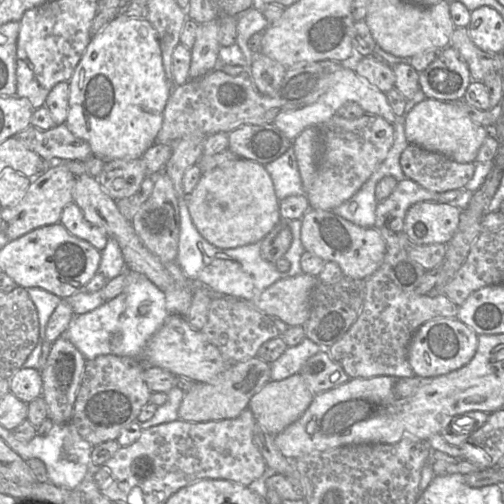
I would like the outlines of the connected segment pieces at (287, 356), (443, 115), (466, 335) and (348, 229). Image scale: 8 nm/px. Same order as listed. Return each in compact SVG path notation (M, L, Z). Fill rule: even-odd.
M308 338L295 347L287 347L285 352L271 367L271 381L281 381L292 375L300 373L306 361L320 351L328 351L329 347L321 347Z
M426 98L408 113L405 136L409 144L440 153L459 163L469 163L475 162L479 148L488 135L486 128L473 122L456 103Z
M436 317L422 324L408 347L408 362L414 374L436 377L448 374L466 365L475 355L478 334L457 318Z
M310 208L301 218L301 242L306 251L312 252L325 262L337 263L343 275L364 280L382 264L386 244L381 234L374 228L363 228L334 214Z

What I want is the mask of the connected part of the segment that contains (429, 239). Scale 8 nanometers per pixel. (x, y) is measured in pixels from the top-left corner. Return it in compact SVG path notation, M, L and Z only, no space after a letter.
M415 203L406 212L404 232L418 245L446 244L457 230L460 213L451 203Z

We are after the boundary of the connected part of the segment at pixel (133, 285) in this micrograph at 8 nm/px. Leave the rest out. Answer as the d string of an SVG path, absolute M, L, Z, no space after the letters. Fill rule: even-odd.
M131 270L126 272L123 292L111 300L105 301L99 291L92 293L84 290L65 299L74 316L62 336L66 337L86 360L109 354L142 360L142 353L148 341L169 315L164 292L145 275ZM141 305L149 305L145 315L139 314Z

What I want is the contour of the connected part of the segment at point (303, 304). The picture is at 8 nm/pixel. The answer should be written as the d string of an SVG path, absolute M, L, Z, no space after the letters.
M302 273L276 281L249 302L289 326L302 326L309 318L310 295L318 283L317 277Z

